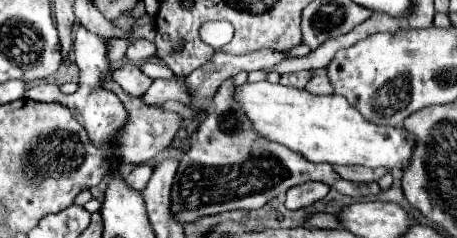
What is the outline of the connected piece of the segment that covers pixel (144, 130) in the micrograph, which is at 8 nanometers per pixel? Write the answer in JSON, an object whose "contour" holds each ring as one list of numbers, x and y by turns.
{"contour":[[117,81,109,83,109,89,113,89,123,105,129,109,129,125,125,125,125,137,121,137,121,163,147,163,151,161,157,153,161,153,165,147,171,145,173,135,177,133,177,129,185,123,185,119,177,113,171,111,163,111,161,107,153,107,153,105,145,105,141,97,133,97,129,93,125,93,121,89,121,85,117,85]]}

